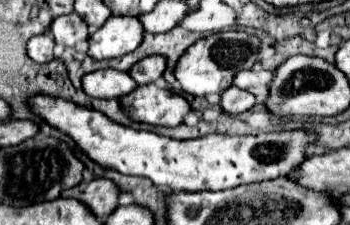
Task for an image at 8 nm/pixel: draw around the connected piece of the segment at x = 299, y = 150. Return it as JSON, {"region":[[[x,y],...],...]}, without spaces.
{"region":[[[33,96],[31,108],[51,126],[69,134],[77,146],[97,164],[113,168],[121,174],[145,176],[165,192],[195,192],[195,190],[227,190],[241,184],[273,180],[297,172],[307,158],[307,148],[315,144],[317,134],[311,130],[281,130],[265,132],[257,136],[229,136],[211,134],[195,140],[173,140],[155,132],[135,130],[115,124],[105,114],[81,106],[73,106],[67,100],[55,100],[47,96]]]}

